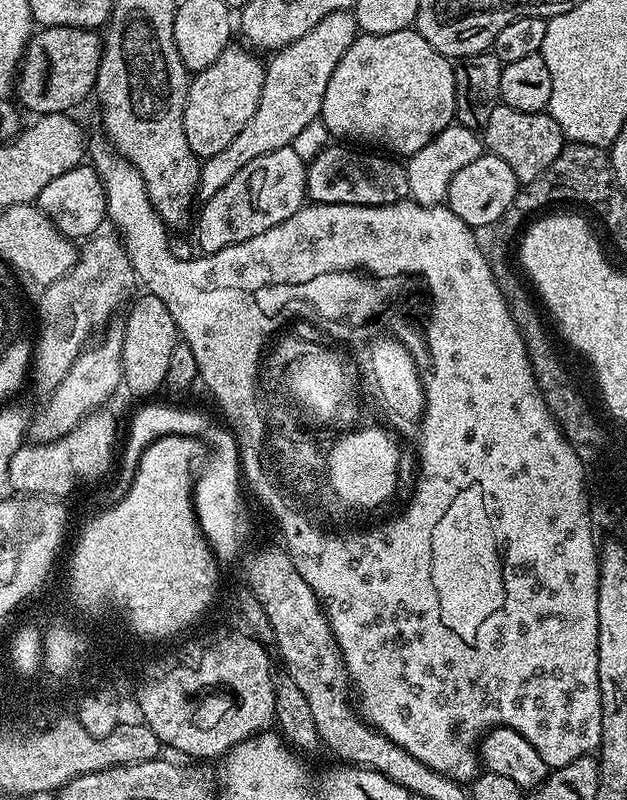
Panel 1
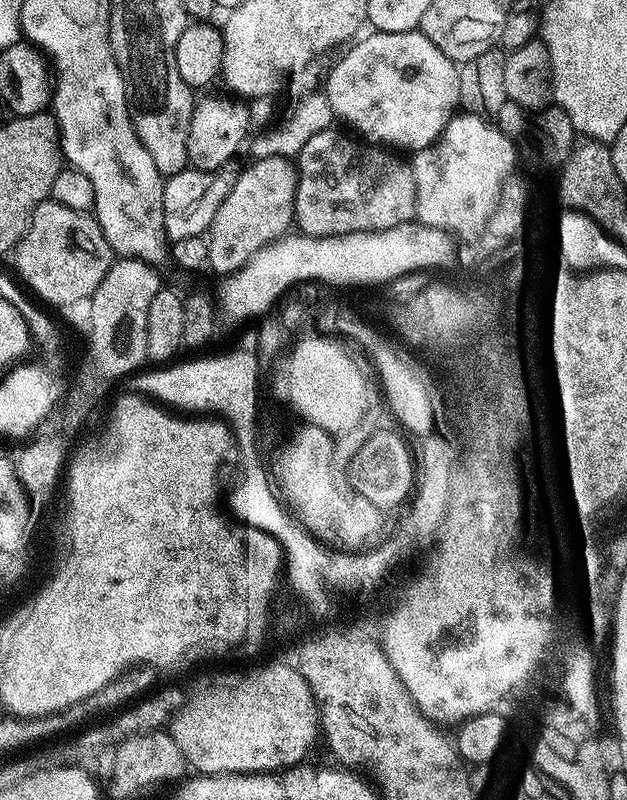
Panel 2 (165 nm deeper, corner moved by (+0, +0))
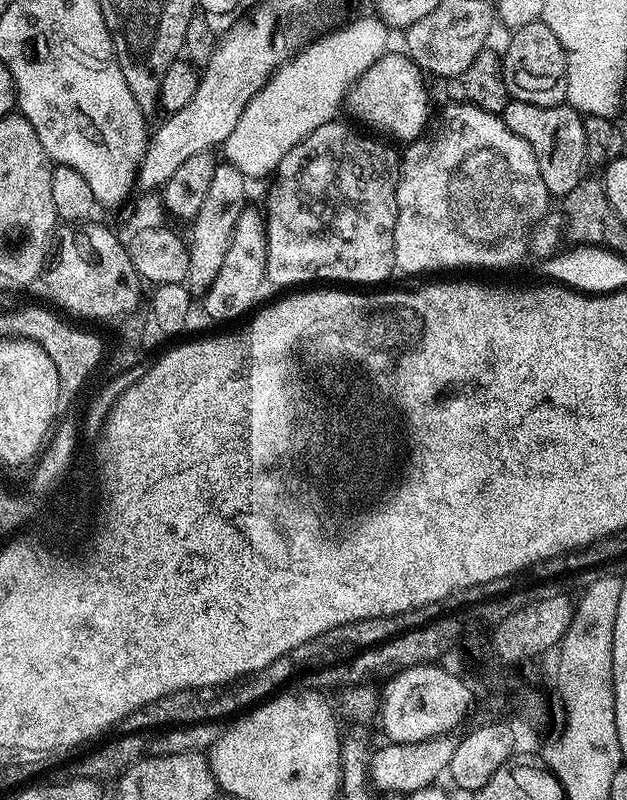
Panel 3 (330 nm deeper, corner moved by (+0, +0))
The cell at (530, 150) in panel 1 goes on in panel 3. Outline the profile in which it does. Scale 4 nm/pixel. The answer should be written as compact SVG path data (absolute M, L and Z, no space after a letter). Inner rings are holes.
M512 100L502 114L504 125L518 138L532 145L532 153L540 167L542 178L550 189L551 195L563 198L568 189L580 183L580 171L586 161L586 134L584 133L584 116L567 103L550 106L534 106L530 102Z

